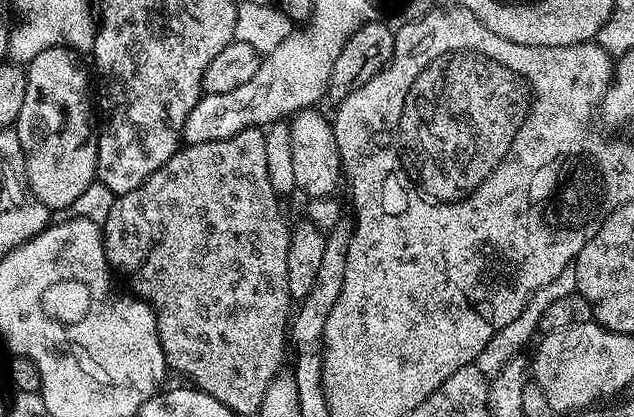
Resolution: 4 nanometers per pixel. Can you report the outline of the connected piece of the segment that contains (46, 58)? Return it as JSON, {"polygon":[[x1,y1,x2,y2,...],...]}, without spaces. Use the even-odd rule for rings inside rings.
{"polygon":[[65,46,44,49,26,67,28,89,24,92,24,105,16,130,20,137,20,149,24,149,26,185,31,195,37,197,51,212,65,212,86,189,95,182,98,174,98,140,95,128,90,127,92,115,92,87,86,84,86,71,78,59]]}

